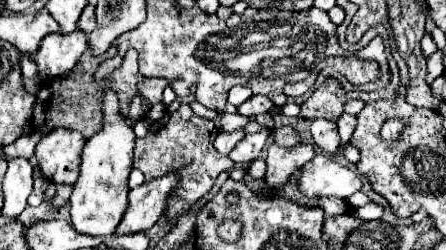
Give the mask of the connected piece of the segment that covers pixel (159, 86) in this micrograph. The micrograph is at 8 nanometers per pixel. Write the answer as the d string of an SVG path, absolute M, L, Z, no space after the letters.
M150 78L144 82L138 82L138 90L152 102L152 104L160 104L162 102L162 92L168 86L166 80L160 78Z

